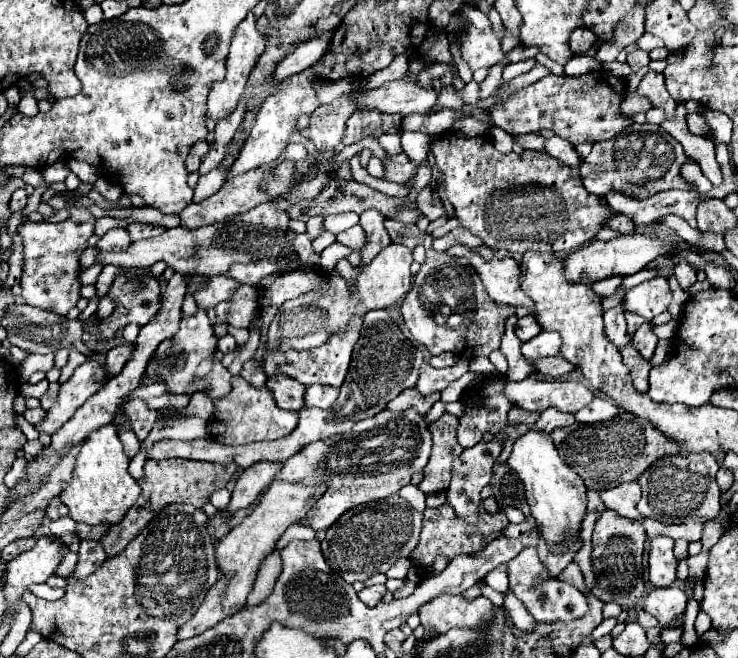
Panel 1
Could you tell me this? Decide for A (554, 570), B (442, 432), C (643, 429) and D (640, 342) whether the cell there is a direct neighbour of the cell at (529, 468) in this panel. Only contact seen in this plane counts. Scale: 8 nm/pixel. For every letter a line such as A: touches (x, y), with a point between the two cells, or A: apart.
A: touches (561, 551)
B: apart
C: touches (566, 461)
D: apart

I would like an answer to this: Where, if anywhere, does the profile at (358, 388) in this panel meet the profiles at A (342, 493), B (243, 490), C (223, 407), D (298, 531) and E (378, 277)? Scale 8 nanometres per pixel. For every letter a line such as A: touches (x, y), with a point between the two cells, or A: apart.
A: touches (325, 438)
B: touches (263, 460)
C: touches (255, 441)
D: apart
E: touches (375, 308)

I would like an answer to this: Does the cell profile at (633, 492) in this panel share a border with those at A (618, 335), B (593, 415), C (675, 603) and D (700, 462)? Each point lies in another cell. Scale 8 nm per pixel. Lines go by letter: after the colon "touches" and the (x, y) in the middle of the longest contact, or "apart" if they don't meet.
A: apart
B: apart
C: apart
D: touches (639, 500)

